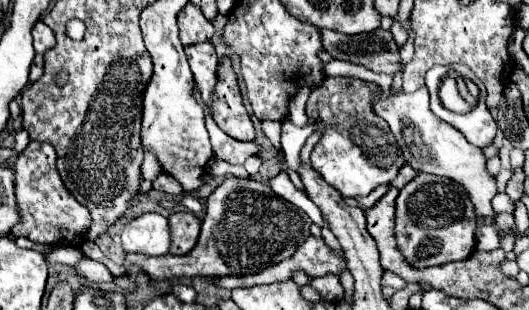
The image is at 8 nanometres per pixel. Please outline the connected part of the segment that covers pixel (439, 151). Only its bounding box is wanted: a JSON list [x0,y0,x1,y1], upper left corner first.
[374,86,498,218]

